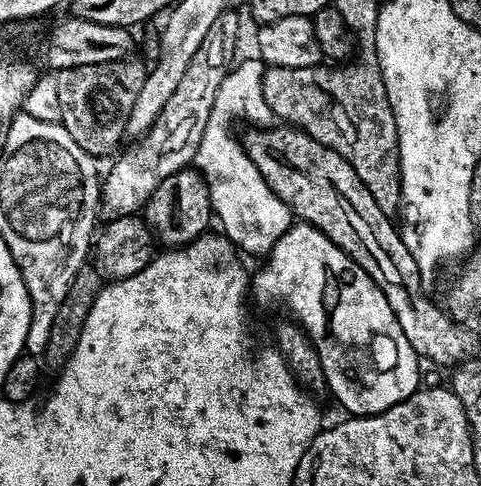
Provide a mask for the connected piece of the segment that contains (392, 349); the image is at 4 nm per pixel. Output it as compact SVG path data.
M294 223L274 243L267 254L264 266L250 281L250 293L260 305L268 305L273 301L276 305L285 305L297 325L308 332L308 337L318 351L318 359L322 359L322 371L328 380L328 392L340 400L340 405L352 415L381 413L398 403L402 403L411 393L421 388L421 358L416 356L414 347L402 335L402 327L398 327L398 319L394 311L390 311L390 303L386 303L386 295L354 263L338 248L322 231L313 225Z

